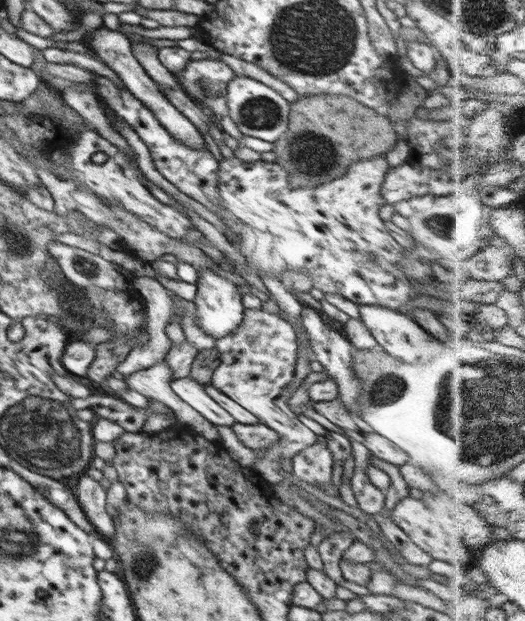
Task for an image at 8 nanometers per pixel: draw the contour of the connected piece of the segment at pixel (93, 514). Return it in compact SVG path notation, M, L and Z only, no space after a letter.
M84 473L79 479L76 499L94 526L97 535L109 538L115 534L112 516L106 511L106 491L99 481Z

